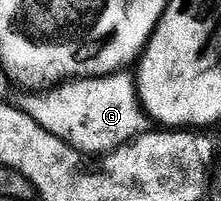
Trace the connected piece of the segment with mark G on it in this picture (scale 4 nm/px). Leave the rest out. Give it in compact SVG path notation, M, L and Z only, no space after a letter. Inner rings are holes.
M127 73L75 77L52 86L48 91L51 91L48 95L29 96L21 103L22 110L34 119L42 120L46 107L83 107L83 120L72 121L71 135L65 129L58 134L61 141L74 143L78 151L84 151L86 155L100 156L108 151L115 151L148 130L149 121L141 108L136 84Z

